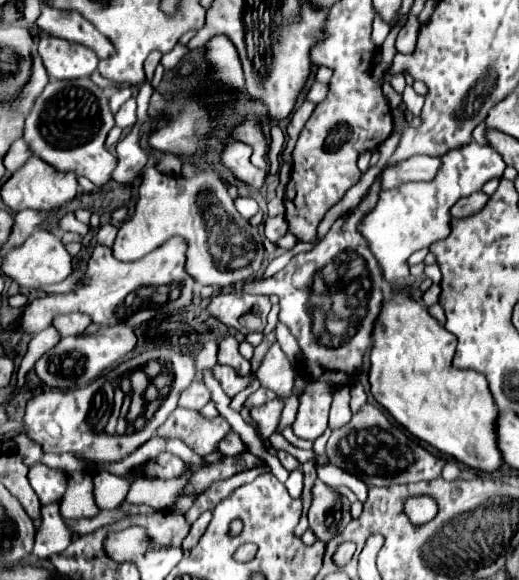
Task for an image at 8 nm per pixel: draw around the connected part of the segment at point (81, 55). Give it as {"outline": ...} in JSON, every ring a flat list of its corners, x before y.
{"outline":[[45,36,39,42,39,56,47,74,55,80,89,78,99,66,99,58,95,56,95,52,91,52,83,44,51,36]]}

